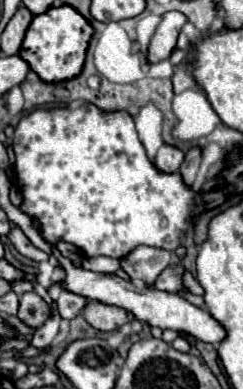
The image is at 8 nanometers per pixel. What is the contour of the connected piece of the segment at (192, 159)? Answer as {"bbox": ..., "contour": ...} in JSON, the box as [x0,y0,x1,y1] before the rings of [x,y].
{"bbox":[179,146,201,184],"contour":[[[193,146],[187,154],[185,154],[185,160],[179,168],[179,174],[183,176],[185,184],[193,184],[195,180],[195,174],[199,170],[199,164],[201,164],[201,148],[199,146]]]}

